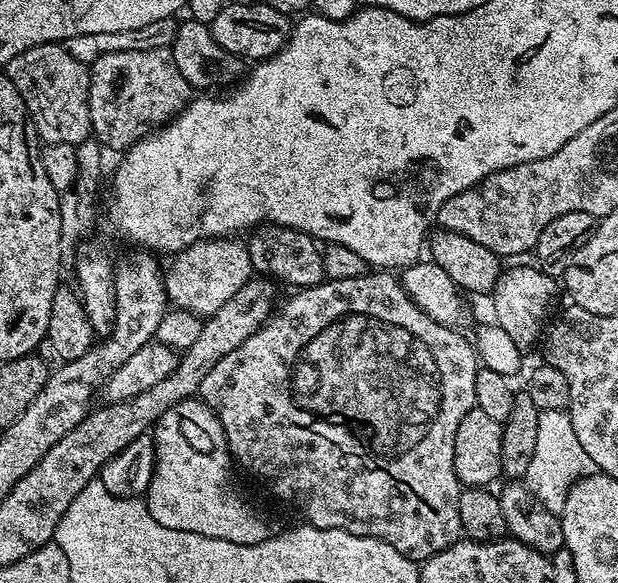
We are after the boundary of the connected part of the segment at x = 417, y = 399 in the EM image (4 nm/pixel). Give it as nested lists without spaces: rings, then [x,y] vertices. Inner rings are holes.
[[[369,272],[350,280],[328,278],[316,286],[301,289],[284,307],[258,328],[230,356],[222,356],[198,391],[206,405],[215,410],[228,440],[228,451],[244,470],[257,474],[284,502],[293,502],[304,513],[303,521],[318,530],[345,530],[354,536],[377,538],[402,552],[411,562],[425,562],[430,556],[461,541],[462,527],[458,516],[458,500],[462,489],[454,472],[454,436],[466,412],[477,409],[475,376],[478,355],[475,345],[459,333],[459,329],[443,326],[426,311],[419,310],[414,300],[404,291],[401,279],[392,272]]]

